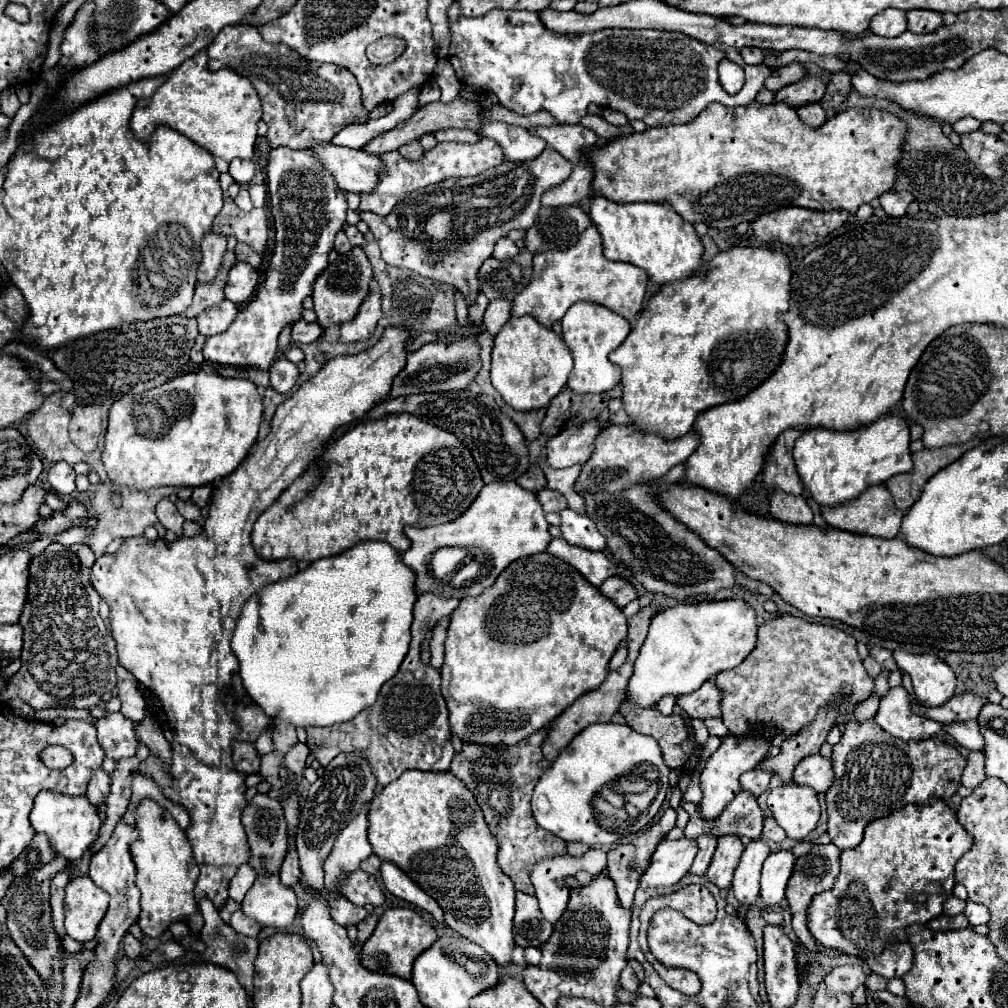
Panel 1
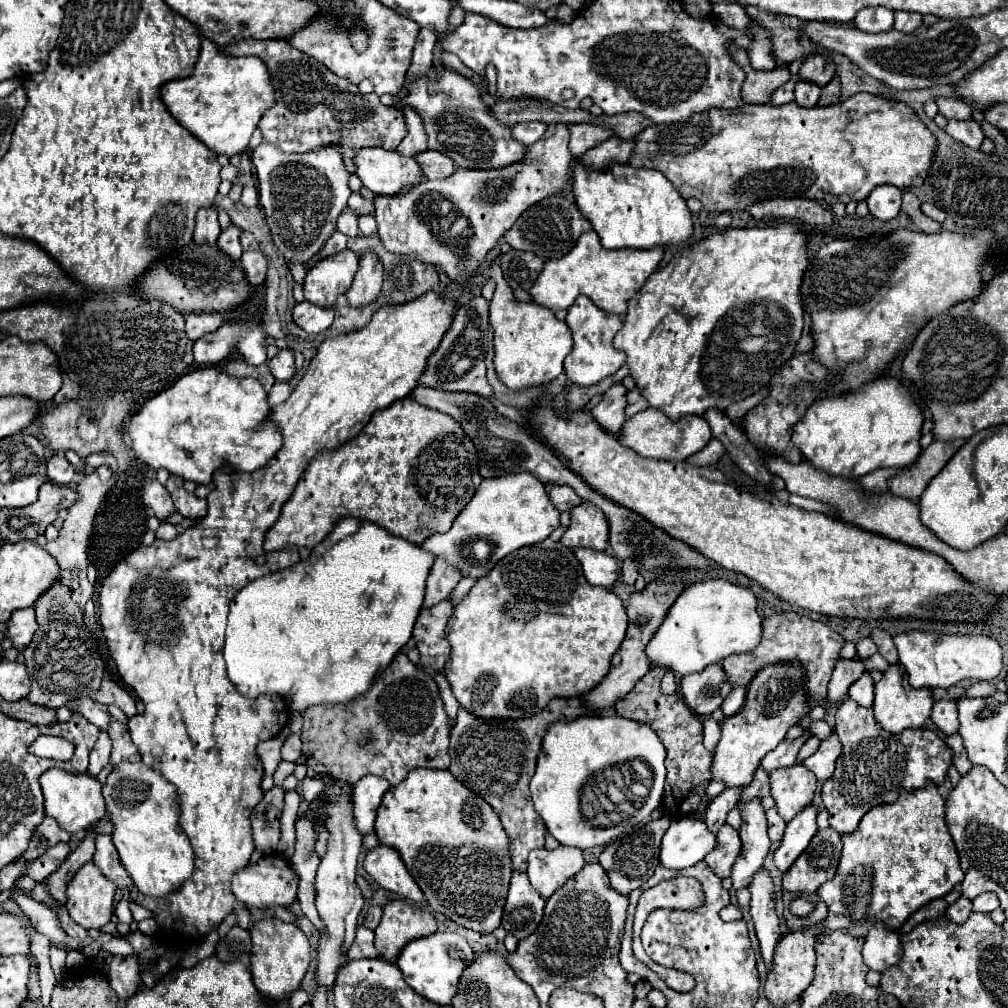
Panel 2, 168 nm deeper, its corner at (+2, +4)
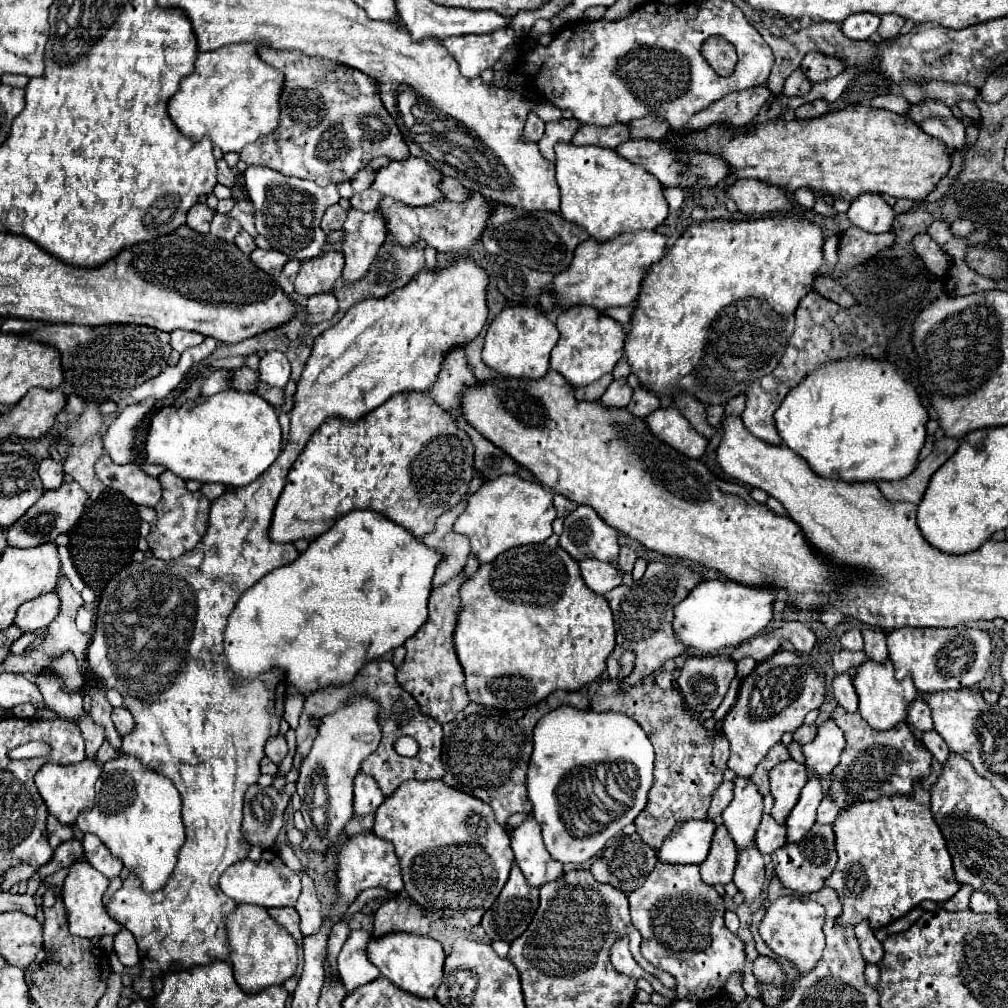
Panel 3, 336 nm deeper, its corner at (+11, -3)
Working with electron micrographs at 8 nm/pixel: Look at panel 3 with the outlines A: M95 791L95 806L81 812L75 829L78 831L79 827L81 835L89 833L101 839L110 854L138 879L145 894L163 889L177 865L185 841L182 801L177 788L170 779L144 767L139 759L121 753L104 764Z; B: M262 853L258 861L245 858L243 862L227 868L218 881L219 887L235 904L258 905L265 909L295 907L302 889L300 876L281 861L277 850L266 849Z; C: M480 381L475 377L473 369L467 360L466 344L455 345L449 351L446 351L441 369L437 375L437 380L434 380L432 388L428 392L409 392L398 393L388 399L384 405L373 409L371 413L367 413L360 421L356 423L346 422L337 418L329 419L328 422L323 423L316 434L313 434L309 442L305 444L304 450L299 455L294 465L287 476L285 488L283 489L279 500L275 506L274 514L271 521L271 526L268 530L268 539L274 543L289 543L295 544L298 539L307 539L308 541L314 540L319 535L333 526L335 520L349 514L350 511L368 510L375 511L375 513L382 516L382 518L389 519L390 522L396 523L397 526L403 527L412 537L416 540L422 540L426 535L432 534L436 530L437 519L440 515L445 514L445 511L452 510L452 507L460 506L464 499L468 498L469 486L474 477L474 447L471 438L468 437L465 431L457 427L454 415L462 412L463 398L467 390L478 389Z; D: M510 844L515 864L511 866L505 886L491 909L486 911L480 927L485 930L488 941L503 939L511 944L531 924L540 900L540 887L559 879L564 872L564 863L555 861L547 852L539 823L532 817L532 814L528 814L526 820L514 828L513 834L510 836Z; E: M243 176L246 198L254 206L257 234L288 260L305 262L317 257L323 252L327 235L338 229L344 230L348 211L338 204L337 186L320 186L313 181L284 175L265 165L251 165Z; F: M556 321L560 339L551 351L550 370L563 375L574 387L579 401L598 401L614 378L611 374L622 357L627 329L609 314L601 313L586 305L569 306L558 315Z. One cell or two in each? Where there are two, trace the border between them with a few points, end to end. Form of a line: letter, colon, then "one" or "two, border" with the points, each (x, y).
A: one
B: one
C: two, border (428, 392), (427, 394), (438, 405), (453, 415)
D: two, border (515, 864), (519, 867), (525, 880), (531, 886), (539, 888)
E: two, border (337, 204), (333, 204), (322, 214), (319, 227), (327, 234)
F: two, border (610, 373), (603, 374), (587, 385), (574, 388)

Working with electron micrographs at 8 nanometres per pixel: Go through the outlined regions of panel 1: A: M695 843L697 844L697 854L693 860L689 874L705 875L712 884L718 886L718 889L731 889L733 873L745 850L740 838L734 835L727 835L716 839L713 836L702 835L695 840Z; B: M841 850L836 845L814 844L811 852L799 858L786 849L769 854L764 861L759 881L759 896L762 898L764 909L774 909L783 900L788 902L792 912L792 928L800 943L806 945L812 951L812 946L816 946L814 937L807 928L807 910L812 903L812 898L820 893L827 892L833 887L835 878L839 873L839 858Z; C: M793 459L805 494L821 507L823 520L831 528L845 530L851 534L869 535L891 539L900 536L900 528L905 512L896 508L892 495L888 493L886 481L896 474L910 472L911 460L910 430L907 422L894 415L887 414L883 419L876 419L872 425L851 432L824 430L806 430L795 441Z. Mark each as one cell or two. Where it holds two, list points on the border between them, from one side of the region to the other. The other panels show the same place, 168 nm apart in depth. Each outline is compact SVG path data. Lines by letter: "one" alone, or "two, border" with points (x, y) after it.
A: two, border (717, 839), (715, 850), (705, 874)
B: two, border (796, 858), (786, 882), (784, 890), (785, 899)
C: two, border (884, 483), (871, 485), (858, 496), (840, 505), (821, 507)

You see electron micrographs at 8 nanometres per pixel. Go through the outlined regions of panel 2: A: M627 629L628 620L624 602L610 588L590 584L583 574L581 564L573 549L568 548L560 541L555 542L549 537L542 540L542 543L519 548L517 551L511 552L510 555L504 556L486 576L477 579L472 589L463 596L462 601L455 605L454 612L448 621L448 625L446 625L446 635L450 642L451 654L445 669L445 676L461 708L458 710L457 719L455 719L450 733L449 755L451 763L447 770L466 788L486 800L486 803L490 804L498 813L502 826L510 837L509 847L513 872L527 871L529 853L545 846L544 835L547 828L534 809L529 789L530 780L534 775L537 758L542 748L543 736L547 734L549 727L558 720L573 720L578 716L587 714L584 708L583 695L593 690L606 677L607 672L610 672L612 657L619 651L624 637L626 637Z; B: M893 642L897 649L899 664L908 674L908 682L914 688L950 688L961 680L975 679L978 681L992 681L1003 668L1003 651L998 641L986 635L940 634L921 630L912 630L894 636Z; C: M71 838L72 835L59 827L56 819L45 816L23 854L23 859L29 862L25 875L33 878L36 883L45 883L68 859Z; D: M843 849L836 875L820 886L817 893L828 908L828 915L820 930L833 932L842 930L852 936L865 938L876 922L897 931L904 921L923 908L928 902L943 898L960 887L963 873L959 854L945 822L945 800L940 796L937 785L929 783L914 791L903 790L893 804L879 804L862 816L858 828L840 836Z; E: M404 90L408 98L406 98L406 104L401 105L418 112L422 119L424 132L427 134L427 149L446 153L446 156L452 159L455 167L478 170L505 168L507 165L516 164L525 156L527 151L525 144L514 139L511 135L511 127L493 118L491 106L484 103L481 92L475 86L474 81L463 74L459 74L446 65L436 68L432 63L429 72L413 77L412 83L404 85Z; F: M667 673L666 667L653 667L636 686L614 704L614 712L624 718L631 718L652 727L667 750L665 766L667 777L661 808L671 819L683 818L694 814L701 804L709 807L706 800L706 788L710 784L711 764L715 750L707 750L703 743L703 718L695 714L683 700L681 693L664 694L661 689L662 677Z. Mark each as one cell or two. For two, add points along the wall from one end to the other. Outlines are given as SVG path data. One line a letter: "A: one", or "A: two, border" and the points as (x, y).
A: two, border (582, 695), (553, 698), (533, 715), (524, 718), (483, 718), (461, 708)
B: one
C: two, border (67, 843), (61, 841), (51, 845), (29, 862)
D: one
E: one
F: one

